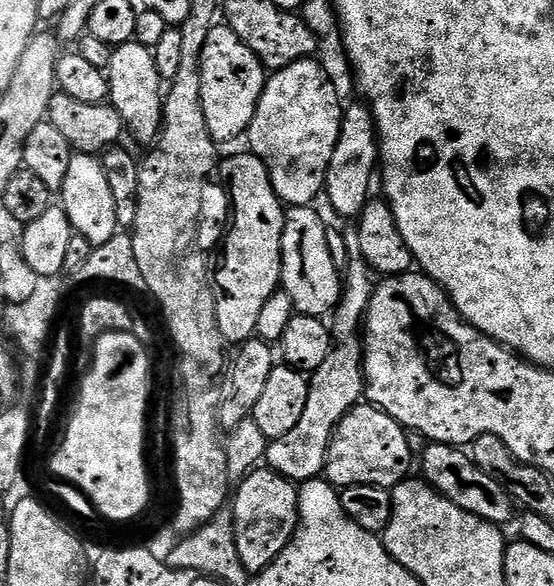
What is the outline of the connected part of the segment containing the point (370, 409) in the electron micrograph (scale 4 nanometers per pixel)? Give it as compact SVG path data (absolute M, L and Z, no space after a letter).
M359 403L337 423L329 440L323 476L337 487L345 485L373 485L389 491L409 476L414 453L408 446L409 434L390 415L371 403Z

